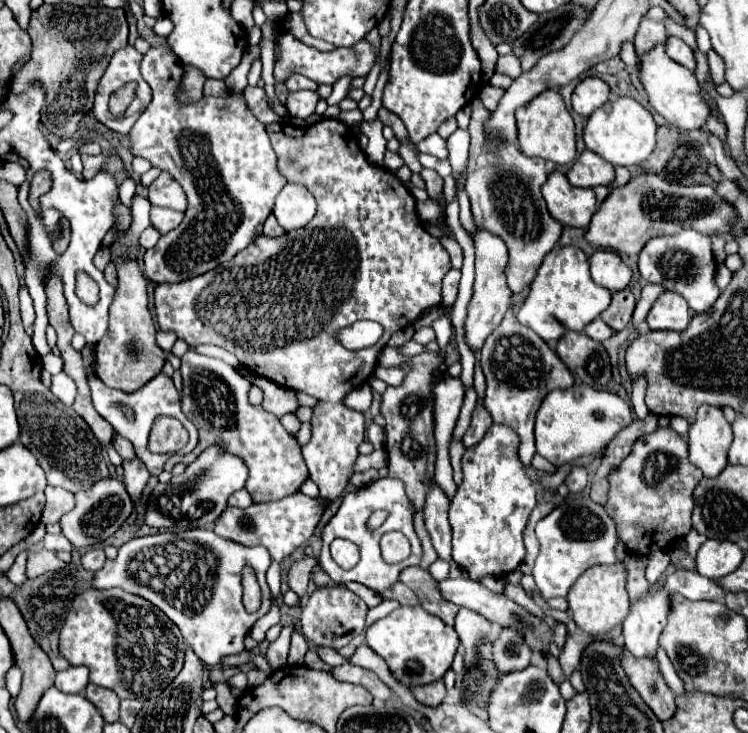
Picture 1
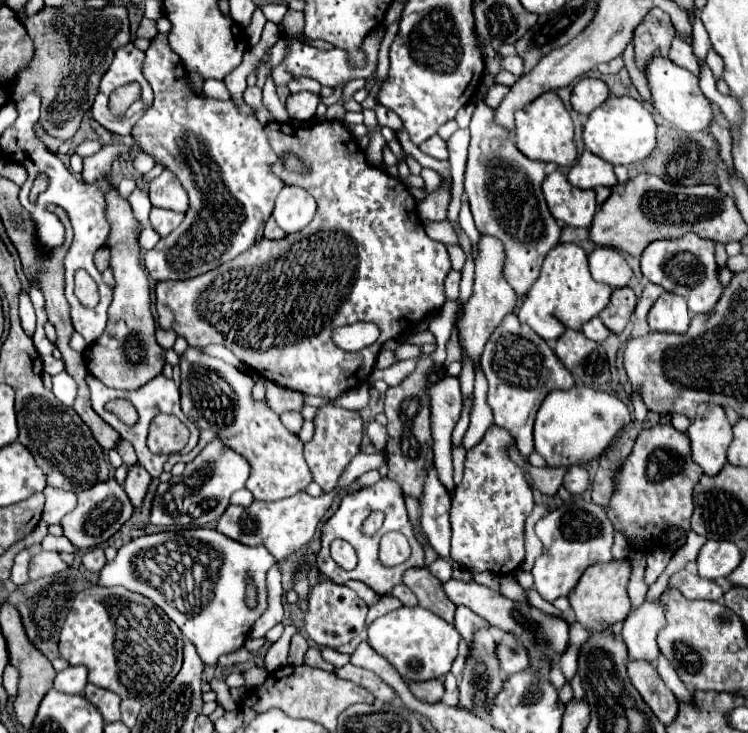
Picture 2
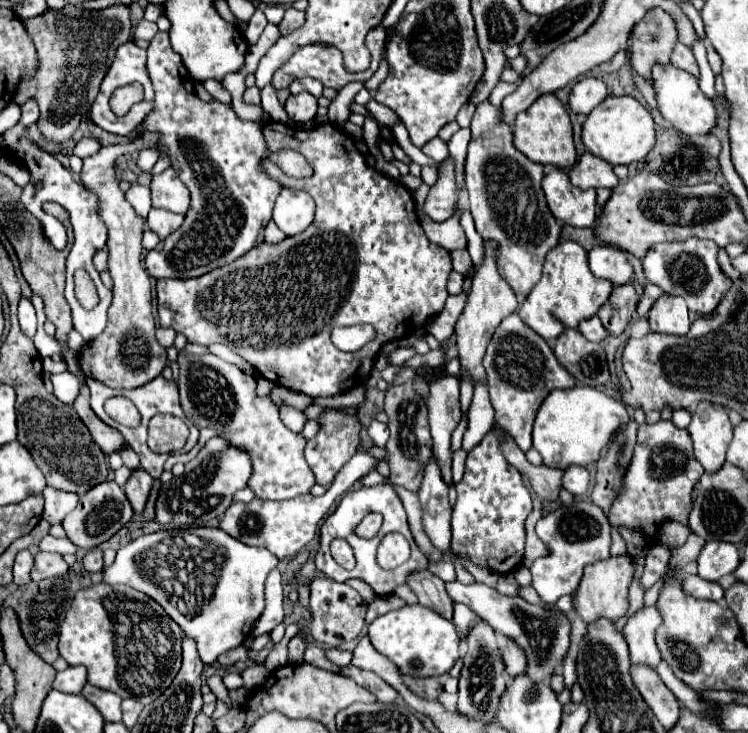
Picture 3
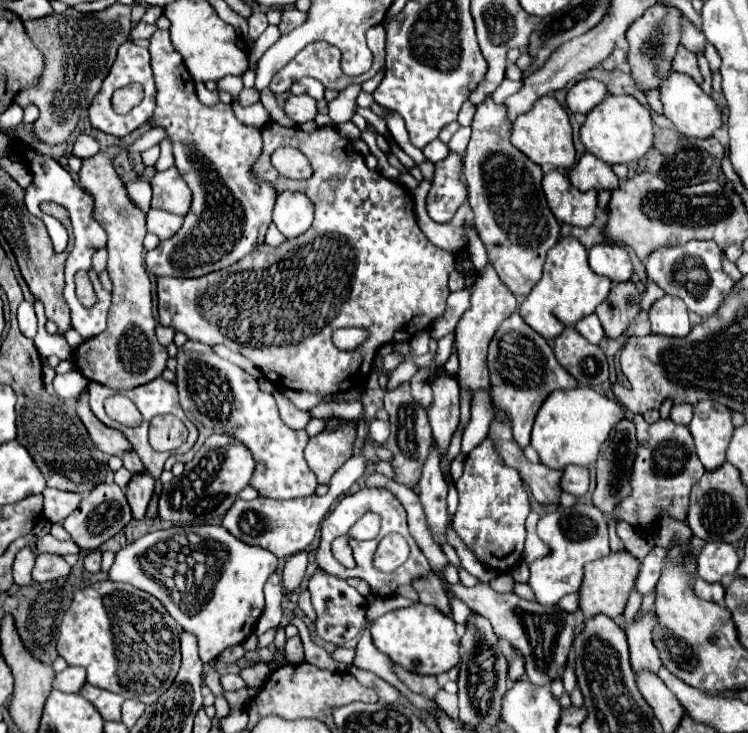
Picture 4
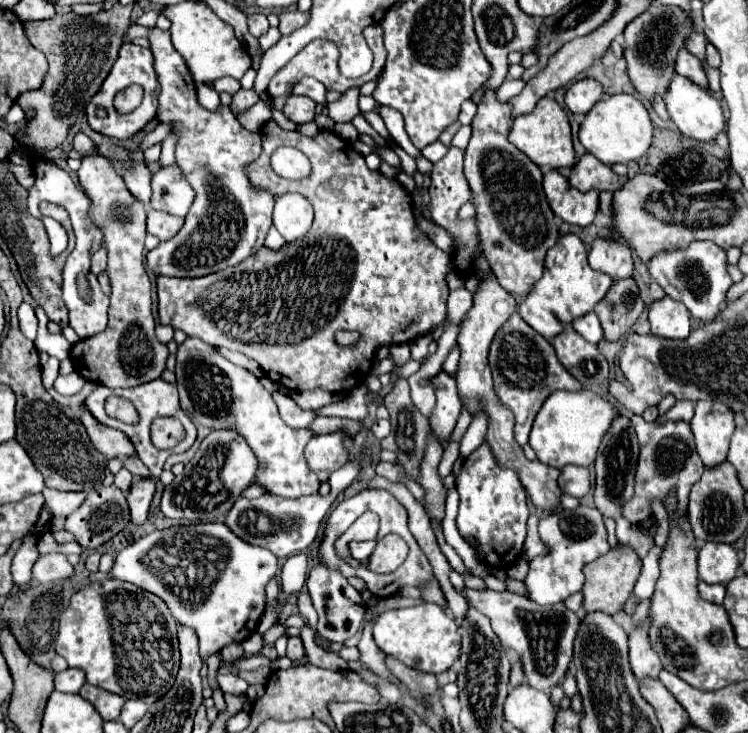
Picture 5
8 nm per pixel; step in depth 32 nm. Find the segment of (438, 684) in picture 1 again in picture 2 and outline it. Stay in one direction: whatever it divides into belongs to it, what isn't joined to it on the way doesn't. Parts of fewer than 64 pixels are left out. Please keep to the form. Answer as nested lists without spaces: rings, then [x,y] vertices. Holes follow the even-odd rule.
[[[408,680],[406,682],[408,688],[412,690],[412,694],[420,700],[426,700],[426,702],[440,702],[442,694],[444,694],[444,686],[440,680],[424,680],[424,682],[412,682]]]

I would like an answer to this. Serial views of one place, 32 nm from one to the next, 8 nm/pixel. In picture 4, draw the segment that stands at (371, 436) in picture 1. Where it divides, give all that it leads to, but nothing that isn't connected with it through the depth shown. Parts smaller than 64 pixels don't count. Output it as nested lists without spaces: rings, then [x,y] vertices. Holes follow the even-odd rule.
[[[378,422],[378,424],[370,424],[370,436],[382,444],[390,434],[390,424],[388,422]]]

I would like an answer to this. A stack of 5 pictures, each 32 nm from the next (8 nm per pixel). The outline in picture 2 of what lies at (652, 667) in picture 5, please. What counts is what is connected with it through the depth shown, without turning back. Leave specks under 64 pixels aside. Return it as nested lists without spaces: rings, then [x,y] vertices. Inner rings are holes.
[[[660,600],[644,602],[640,608],[632,610],[624,620],[622,638],[628,646],[632,660],[646,660],[650,664],[658,662],[656,634],[664,626],[664,612]]]

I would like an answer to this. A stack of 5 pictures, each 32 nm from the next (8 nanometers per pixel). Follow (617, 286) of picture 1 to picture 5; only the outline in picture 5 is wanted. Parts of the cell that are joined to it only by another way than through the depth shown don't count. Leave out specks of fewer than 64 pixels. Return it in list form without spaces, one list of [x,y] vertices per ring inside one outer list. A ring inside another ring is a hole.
[[[596,238],[590,244],[588,262],[592,268],[612,276],[612,280],[628,278],[634,272],[630,246],[618,238]]]

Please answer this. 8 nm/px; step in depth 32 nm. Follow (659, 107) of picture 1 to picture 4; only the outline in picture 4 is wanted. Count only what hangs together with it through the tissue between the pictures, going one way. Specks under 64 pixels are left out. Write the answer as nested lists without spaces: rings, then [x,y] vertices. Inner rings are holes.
[[[672,72],[670,78],[662,84],[660,98],[664,104],[664,114],[668,120],[674,122],[680,134],[694,136],[694,138],[712,138],[718,128],[722,128],[722,110],[718,102],[708,96],[690,76],[684,76],[680,72]]]

